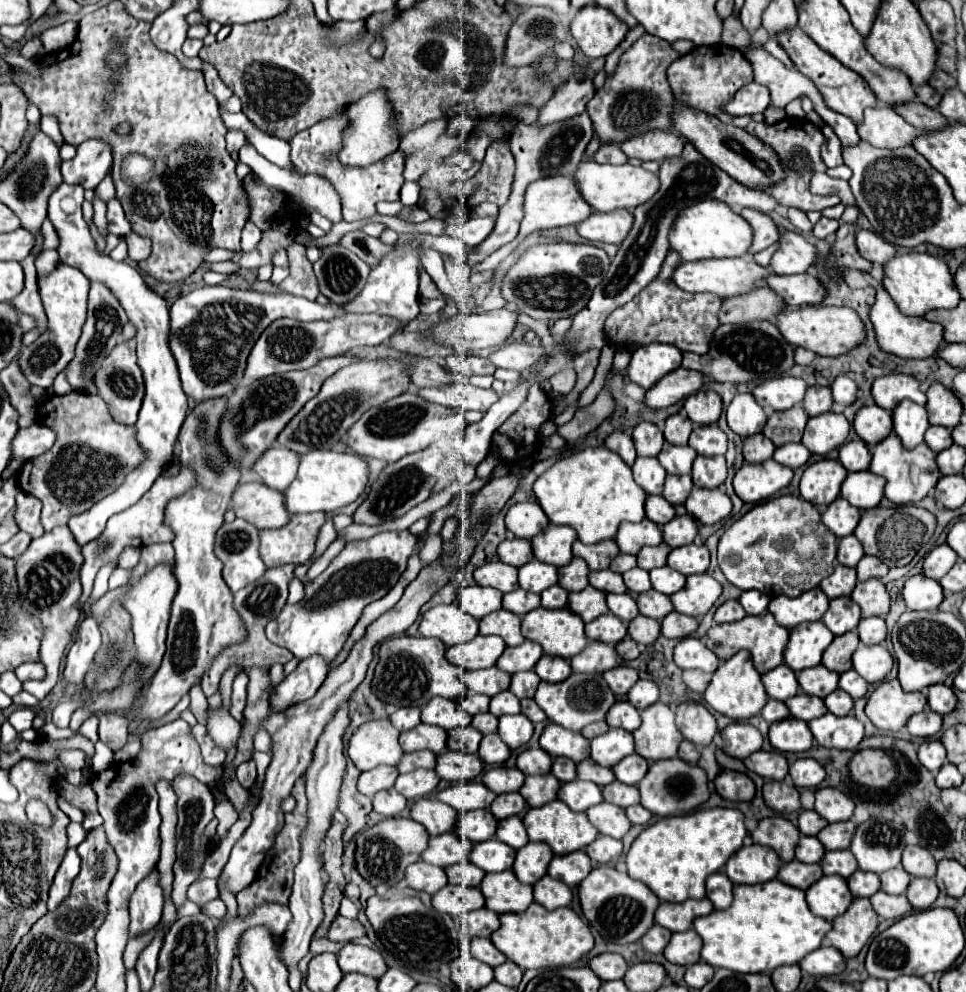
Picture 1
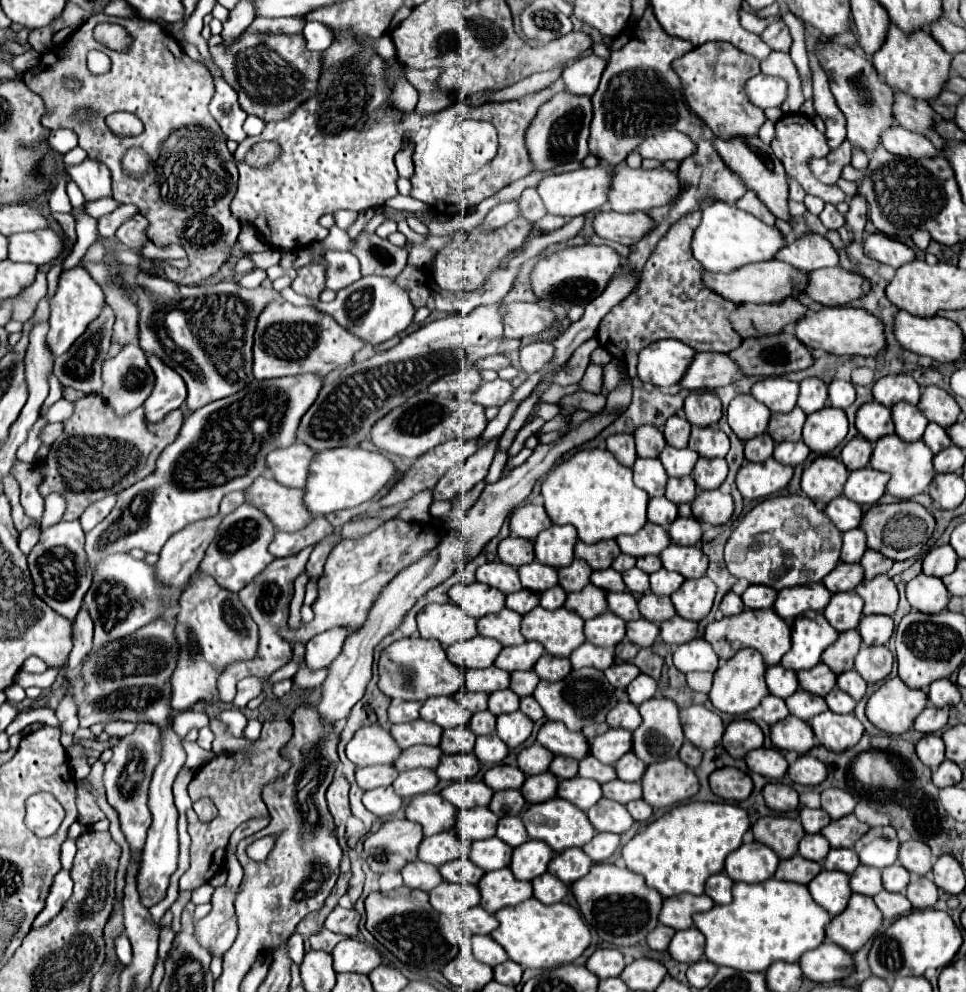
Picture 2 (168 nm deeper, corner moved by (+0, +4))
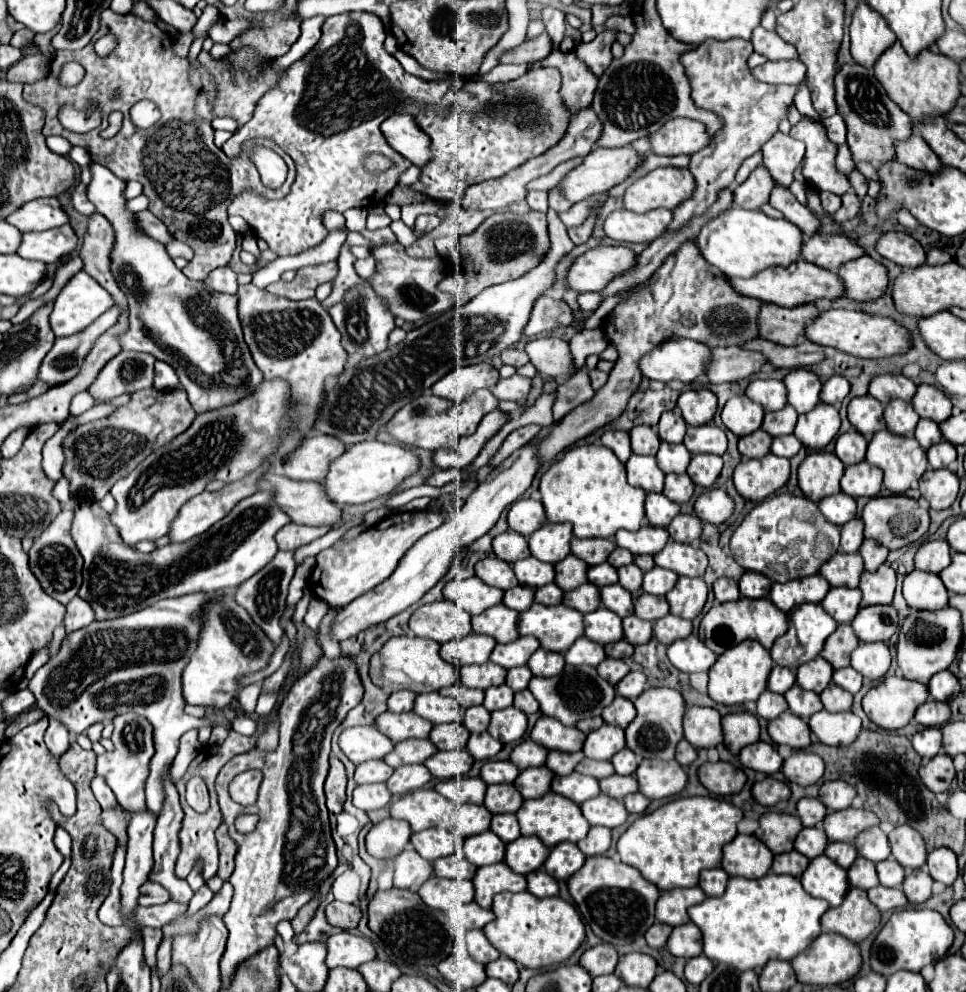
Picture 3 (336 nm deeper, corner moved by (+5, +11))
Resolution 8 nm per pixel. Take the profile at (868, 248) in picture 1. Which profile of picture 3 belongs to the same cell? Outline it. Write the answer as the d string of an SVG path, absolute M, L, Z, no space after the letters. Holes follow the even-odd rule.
M886 232L878 240L880 256L896 262L902 268L918 268L926 264L926 252L918 240L906 232Z

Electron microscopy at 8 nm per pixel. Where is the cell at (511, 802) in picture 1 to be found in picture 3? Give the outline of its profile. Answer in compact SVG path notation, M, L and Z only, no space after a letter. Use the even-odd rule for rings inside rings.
M494 784L486 790L484 806L492 814L504 814L504 812L516 812L522 806L524 798L512 784Z

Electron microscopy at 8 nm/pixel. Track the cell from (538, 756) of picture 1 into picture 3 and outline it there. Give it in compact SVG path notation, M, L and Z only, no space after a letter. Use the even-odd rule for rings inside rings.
M524 740L520 742L514 750L512 750L512 756L510 760L520 768L520 770L526 770L526 768L532 768L532 766L544 766L546 762L546 756L548 756L548 750L532 740Z

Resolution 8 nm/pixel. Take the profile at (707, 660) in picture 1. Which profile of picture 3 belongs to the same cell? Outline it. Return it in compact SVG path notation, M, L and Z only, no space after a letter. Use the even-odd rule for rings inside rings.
M694 634L684 640L676 640L668 648L670 662L682 672L708 672L710 666L716 662L716 654Z

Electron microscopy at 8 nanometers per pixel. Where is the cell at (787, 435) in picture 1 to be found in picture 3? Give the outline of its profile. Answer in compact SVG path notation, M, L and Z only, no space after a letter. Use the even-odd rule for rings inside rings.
M784 406L778 412L766 412L764 414L764 422L762 422L762 430L766 430L772 436L784 436L784 434L792 434L794 426L796 426L796 410L792 410L792 406Z

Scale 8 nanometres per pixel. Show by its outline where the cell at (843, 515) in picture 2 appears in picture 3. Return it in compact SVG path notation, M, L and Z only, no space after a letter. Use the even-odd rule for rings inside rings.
M844 492L822 498L818 508L832 524L838 524L838 526L846 524L848 520L852 520L856 516L856 500Z

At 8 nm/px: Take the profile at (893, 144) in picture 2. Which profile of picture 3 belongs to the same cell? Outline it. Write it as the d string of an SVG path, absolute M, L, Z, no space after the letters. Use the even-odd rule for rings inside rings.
M922 136L908 138L908 142L898 142L896 144L896 158L912 166L914 170L924 170L928 174L938 174L942 170L942 162L936 156L936 152L928 146L928 142Z

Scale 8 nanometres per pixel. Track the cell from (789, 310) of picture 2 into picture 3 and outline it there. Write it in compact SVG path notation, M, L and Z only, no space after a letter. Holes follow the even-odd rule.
M762 304L760 336L782 346L798 346L804 338L806 322L816 320L818 316L820 310L814 304L804 304L796 308Z

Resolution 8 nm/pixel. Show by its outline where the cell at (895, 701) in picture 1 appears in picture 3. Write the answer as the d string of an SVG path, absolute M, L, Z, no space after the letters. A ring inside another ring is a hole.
M886 676L878 686L870 688L862 700L866 716L884 730L904 728L916 708L928 698L928 688L920 682Z

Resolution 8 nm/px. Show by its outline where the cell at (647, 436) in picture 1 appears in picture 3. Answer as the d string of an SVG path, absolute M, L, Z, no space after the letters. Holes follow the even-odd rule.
M636 426L636 428L632 428L630 438L632 438L632 452L634 454L654 456L658 446L660 446L660 438L658 438L656 430L650 428L650 426Z

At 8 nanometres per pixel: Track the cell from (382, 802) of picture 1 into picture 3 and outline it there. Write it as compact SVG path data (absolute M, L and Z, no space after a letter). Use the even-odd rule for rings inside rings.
M364 784L364 786L356 786L352 804L364 812L370 812L370 810L378 810L386 806L390 798L392 794L386 788L386 784Z

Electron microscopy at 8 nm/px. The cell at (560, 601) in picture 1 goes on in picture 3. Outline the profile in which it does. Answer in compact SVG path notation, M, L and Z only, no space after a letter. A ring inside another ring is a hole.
M554 582L536 590L536 602L538 602L538 604L544 604L544 606L560 604L560 602L562 602L562 596L564 596L564 592L562 592Z

